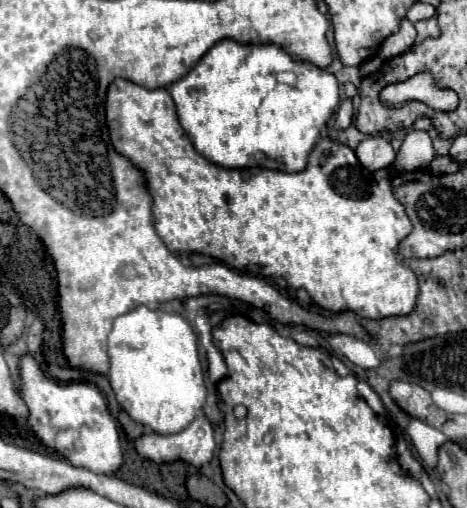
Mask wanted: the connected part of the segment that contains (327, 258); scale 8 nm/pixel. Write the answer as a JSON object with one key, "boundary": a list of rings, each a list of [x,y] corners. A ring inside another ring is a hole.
{"boundary":[[[116,78],[110,86],[108,86],[108,94],[106,94],[106,122],[108,122],[108,132],[110,132],[110,142],[116,148],[118,154],[124,154],[138,170],[144,172],[146,178],[146,190],[152,196],[152,216],[154,216],[154,228],[156,232],[162,236],[164,244],[172,250],[172,252],[200,252],[200,254],[208,254],[212,258],[218,258],[222,262],[226,262],[232,268],[238,268],[242,272],[254,272],[258,276],[282,276],[288,286],[292,288],[304,288],[312,300],[330,310],[330,312],[342,312],[342,310],[352,310],[358,318],[384,318],[384,316],[404,316],[410,314],[418,296],[418,280],[414,276],[414,272],[410,268],[406,268],[404,264],[400,264],[394,258],[394,250],[400,244],[400,240],[404,240],[404,236],[410,234],[412,224],[406,216],[404,206],[394,198],[392,188],[390,188],[390,178],[386,172],[380,170],[380,184],[374,180],[374,174],[370,170],[366,170],[364,166],[360,166],[358,162],[354,164],[356,154],[344,146],[338,144],[334,140],[324,140],[322,148],[314,148],[314,152],[308,158],[308,168],[296,174],[288,174],[288,172],[280,172],[280,170],[268,170],[268,168],[222,168],[210,160],[206,160],[202,154],[196,152],[196,148],[192,146],[190,138],[186,136],[186,132],[182,130],[180,122],[178,122],[178,114],[176,114],[176,106],[172,102],[172,96],[168,94],[166,88],[144,88],[138,86],[130,80],[124,78]]]}

